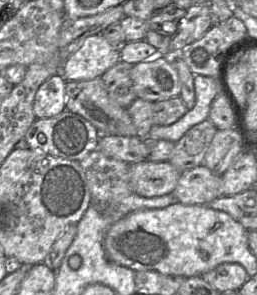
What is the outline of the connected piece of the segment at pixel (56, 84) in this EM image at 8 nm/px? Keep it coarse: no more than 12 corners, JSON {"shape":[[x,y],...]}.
{"shape":[[57,73],[38,88],[36,119],[66,109],[66,82]]}

